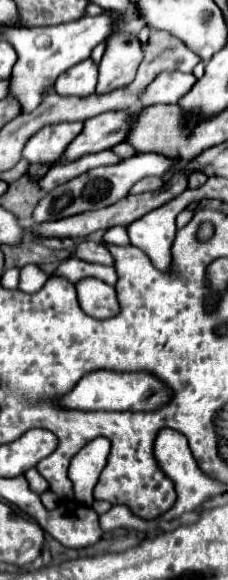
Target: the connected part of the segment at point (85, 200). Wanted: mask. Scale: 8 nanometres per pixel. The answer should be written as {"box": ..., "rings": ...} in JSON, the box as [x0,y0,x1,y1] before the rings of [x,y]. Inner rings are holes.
{"box":[33,154,177,222],"rings":[[[137,154],[133,158],[123,160],[117,166],[103,166],[103,168],[95,168],[91,172],[85,172],[61,186],[57,186],[55,190],[47,192],[45,198],[39,200],[35,212],[33,212],[33,222],[49,222],[49,220],[57,220],[57,218],[67,218],[67,216],[75,216],[87,210],[95,210],[95,208],[105,208],[111,206],[115,202],[119,202],[121,198],[125,198],[129,194],[129,188],[145,178],[145,176],[163,176],[177,160],[165,158],[161,154]]]}

